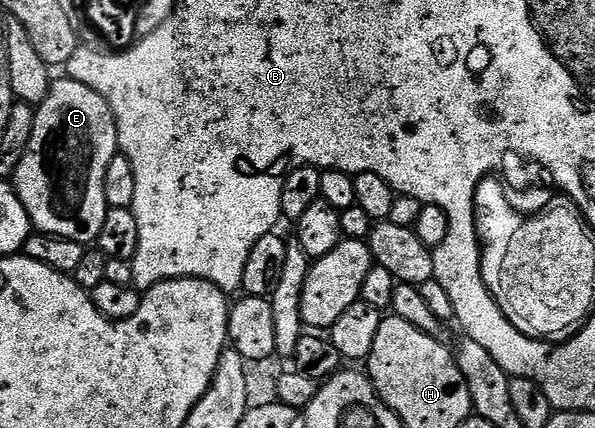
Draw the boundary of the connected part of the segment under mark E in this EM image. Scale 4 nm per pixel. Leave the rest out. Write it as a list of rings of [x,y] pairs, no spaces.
[[[61,76],[53,81],[46,100],[35,107],[35,112],[34,136],[30,136],[26,156],[22,156],[22,164],[18,164],[16,169],[16,195],[22,200],[28,219],[39,233],[85,244],[95,243],[110,209],[104,191],[104,177],[108,165],[118,154],[116,118],[112,109],[102,96],[98,96],[98,92],[94,92],[94,88],[86,88],[86,84]]]

